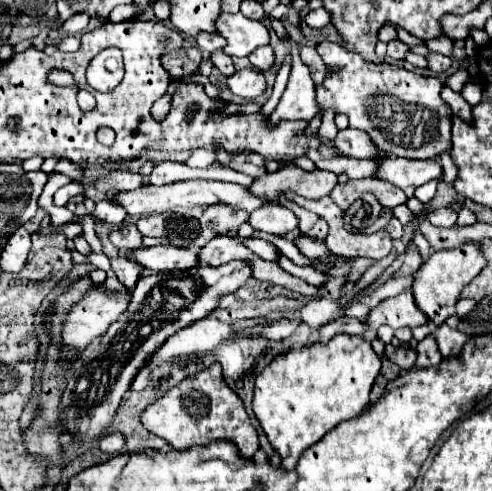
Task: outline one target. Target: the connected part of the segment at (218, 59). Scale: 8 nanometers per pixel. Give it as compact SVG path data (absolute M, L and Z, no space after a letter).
M216 51L216 53L212 53L212 61L214 61L214 65L218 67L218 71L220 71L222 75L226 75L226 77L230 77L230 75L236 71L232 59L230 59L224 51Z

